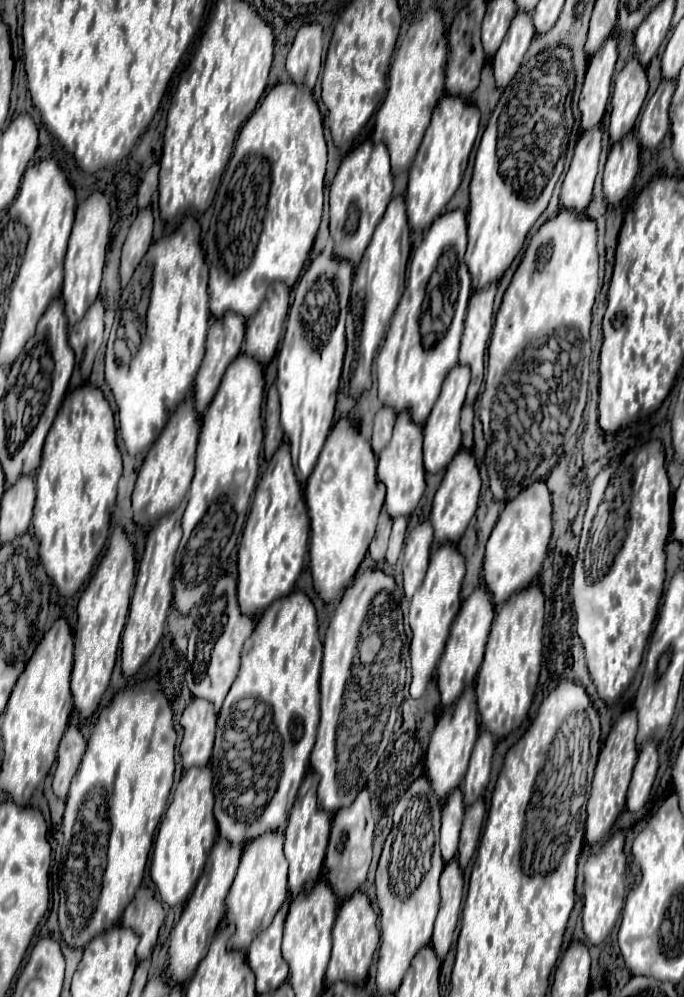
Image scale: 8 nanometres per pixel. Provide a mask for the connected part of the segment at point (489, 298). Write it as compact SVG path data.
M489 285L487 289L477 291L467 307L465 331L461 339L459 363L471 369L471 385L467 391L467 403L473 405L483 383L485 371L485 351L493 329L493 303L495 303L497 285Z

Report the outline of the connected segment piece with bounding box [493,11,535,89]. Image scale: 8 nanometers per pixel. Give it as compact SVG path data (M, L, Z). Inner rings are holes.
M519 11L515 15L515 21L511 21L507 41L503 41L503 45L499 47L499 53L493 57L495 83L499 89L505 89L521 69L523 57L533 37L535 37L535 27L533 27L531 15Z

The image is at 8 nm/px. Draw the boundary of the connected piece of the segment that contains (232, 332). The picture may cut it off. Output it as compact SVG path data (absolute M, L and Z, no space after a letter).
M231 313L231 317L221 317L221 319L213 319L207 331L207 349L205 349L205 357L203 363L199 367L197 379L195 379L195 409L199 415L205 413L205 409L209 407L211 399L215 397L219 383L227 371L227 367L231 365L231 361L239 355L241 345L243 345L243 337L245 337L245 321L243 317Z

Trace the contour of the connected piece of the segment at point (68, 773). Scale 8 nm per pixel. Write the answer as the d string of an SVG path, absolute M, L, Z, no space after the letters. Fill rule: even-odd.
M71 725L59 745L59 757L57 757L55 775L53 775L53 791L59 799L67 799L71 779L75 777L81 765L85 749L87 749L85 737L81 735L77 725Z

